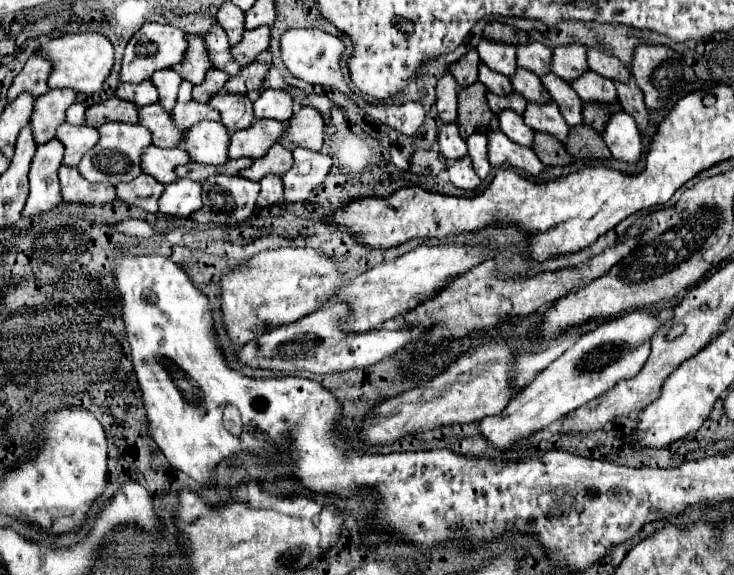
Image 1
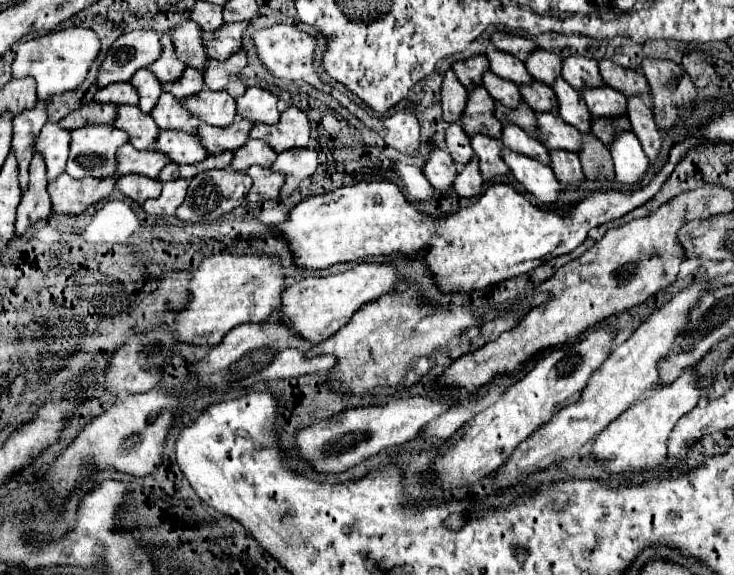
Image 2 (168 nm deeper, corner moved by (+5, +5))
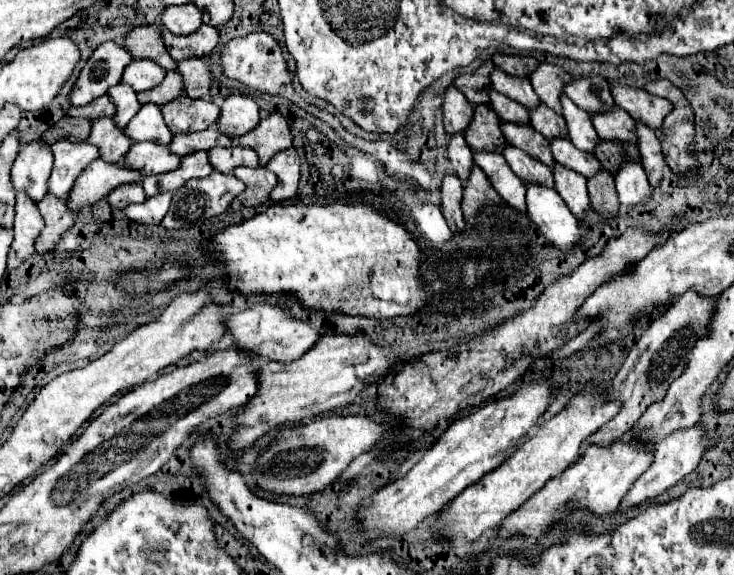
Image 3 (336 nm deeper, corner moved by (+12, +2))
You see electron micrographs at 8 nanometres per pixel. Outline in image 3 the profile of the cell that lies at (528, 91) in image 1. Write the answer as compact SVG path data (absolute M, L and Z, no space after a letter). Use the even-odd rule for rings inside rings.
M538 104L536 108L528 110L530 114L530 124L544 134L548 140L556 138L556 136L566 136L566 122L560 114L556 114L552 108L548 108L546 104Z

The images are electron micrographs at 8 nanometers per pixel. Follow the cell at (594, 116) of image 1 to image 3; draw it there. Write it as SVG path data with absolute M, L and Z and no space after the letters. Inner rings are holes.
M600 140L596 144L596 148L594 148L592 154L598 158L598 162L602 164L602 168L606 168L612 174L620 168L622 160L636 160L636 162L640 160L636 148L634 148L634 156L628 156L626 150L624 150L624 146L620 142L612 142L612 140Z

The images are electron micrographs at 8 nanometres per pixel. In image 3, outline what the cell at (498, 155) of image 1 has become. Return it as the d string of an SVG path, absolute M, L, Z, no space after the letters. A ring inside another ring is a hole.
M536 182L526 186L526 214L542 230L542 234L560 250L572 248L580 240L578 218L568 210L554 188Z

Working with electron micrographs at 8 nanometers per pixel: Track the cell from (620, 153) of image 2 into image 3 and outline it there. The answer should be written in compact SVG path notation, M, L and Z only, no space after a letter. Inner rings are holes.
M630 160L622 162L622 166L614 174L614 180L616 180L620 204L634 206L638 202L644 202L644 198L648 198L650 194L648 178L638 162L630 162Z

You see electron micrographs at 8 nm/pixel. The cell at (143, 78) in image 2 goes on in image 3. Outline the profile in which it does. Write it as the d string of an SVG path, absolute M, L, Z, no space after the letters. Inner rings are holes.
M120 82L108 90L108 96L112 96L112 102L116 104L116 124L124 128L140 110L140 102L136 98L136 92L132 86Z

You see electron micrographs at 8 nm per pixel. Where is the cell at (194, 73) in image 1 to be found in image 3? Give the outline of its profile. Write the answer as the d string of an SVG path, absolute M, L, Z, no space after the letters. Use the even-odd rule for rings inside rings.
M142 58L126 66L122 82L130 84L136 92L142 92L142 90L150 90L152 86L160 84L164 76L166 76L166 70L162 66L158 66L150 58Z

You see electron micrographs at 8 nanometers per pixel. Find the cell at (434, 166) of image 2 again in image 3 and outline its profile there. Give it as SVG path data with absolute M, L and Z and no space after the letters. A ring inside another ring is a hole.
M446 174L440 186L440 208L442 214L452 228L452 232L464 230L464 216L460 210L460 198L462 198L462 182L454 174Z

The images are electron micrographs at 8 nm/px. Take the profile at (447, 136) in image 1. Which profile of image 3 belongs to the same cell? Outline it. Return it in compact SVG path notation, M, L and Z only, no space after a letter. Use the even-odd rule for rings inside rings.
M452 134L450 136L450 142L448 142L448 158L452 162L452 166L456 168L456 174L460 180L466 180L472 166L474 166L474 160L472 160L472 150L468 148L466 140L462 134Z

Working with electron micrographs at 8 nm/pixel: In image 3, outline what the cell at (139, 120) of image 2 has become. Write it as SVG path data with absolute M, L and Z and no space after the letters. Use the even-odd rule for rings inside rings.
M104 116L92 122L92 134L88 138L92 144L100 146L100 156L106 162L120 162L122 156L128 154L132 140L124 134L122 128L116 126L114 116Z

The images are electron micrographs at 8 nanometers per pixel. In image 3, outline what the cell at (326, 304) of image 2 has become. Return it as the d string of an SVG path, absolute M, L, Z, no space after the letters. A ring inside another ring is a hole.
M254 304L238 314L230 314L228 330L234 334L234 346L256 350L260 356L280 362L292 362L304 356L322 336L308 320L292 316L292 312L280 304Z

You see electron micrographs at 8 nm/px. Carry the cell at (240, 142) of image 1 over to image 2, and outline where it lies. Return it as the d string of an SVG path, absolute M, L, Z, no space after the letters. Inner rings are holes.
M235 117L235 121L227 127L211 127L201 123L197 135L199 139L203 139L203 147L207 147L209 155L219 155L221 151L233 151L237 147L243 147L249 139L251 127L251 121Z

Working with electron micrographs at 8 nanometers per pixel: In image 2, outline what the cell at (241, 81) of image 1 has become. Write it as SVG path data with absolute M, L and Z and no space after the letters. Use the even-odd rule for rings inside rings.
M243 51L233 53L229 59L225 61L215 61L209 59L207 67L203 67L203 79L205 79L205 87L211 91L223 91L227 87L227 83L239 75L239 71L245 67L247 63L247 55Z

